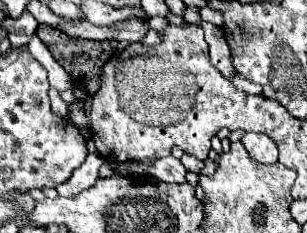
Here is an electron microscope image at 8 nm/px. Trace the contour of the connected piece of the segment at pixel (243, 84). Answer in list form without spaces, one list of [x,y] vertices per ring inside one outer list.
[[[234,72],[234,74],[232,74],[230,82],[232,82],[232,84],[234,84],[238,90],[244,90],[244,92],[248,92],[248,94],[262,94],[260,84],[256,84],[256,82],[252,82],[252,80],[242,78],[238,72]]]

